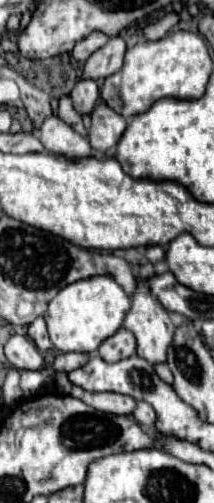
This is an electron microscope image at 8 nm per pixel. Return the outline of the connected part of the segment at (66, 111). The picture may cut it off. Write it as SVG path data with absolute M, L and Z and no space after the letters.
M64 95L64 97L58 99L58 117L60 117L64 123L68 123L76 133L86 135L86 129L84 129L84 125L82 125L82 117L74 111L70 95Z

